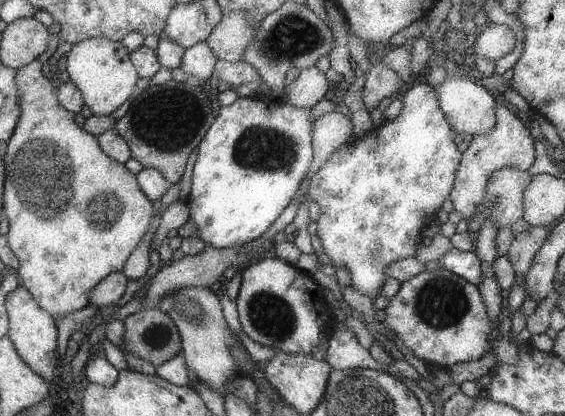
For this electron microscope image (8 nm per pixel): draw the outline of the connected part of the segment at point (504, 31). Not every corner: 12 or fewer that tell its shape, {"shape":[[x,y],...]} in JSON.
{"shape":[[487,22],[475,36],[475,56],[494,63],[513,49],[506,24]]}

